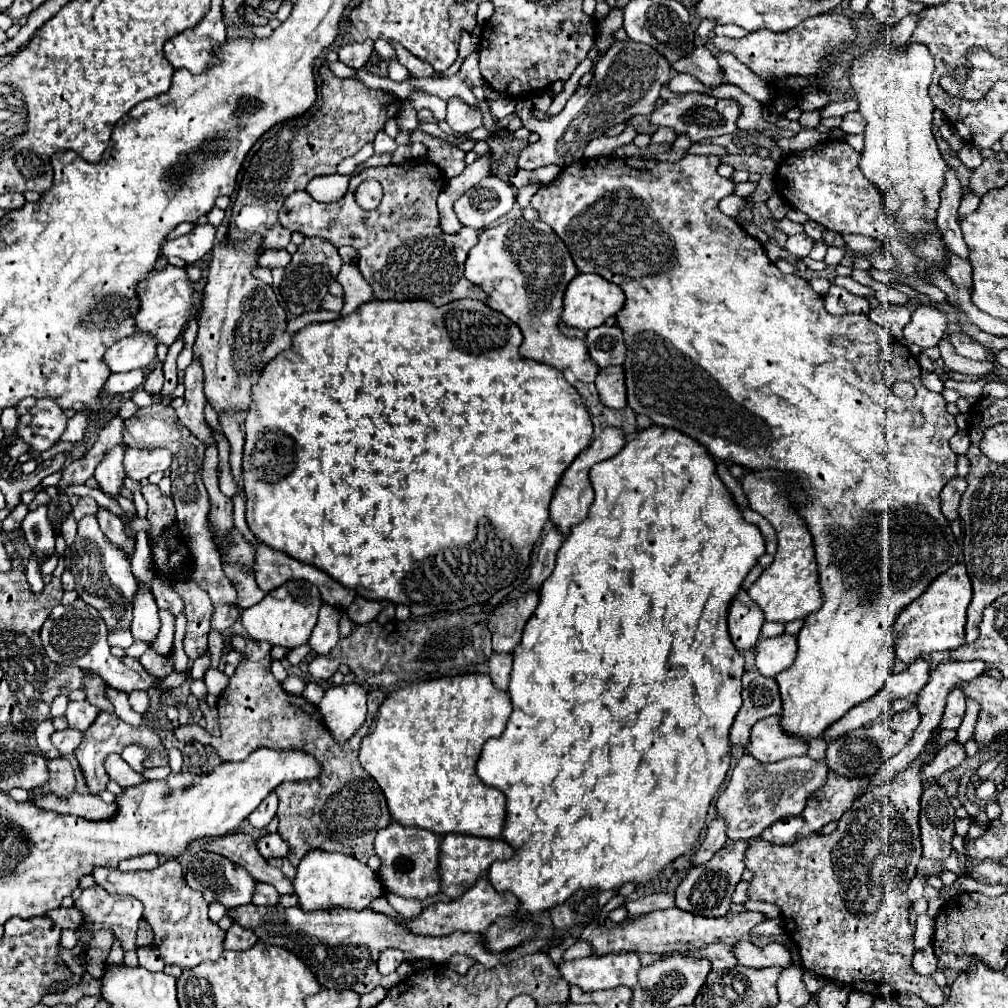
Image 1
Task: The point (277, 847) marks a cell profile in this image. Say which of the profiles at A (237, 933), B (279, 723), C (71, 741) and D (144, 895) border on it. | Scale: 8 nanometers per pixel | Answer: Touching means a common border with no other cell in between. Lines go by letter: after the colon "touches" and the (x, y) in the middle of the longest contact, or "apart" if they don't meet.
A: apart
B: touches (286, 842)
C: apart
D: apart

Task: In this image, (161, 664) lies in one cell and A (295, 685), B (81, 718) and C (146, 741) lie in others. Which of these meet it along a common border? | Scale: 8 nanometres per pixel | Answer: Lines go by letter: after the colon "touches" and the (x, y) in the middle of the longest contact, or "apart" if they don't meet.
A: apart
B: apart
C: apart

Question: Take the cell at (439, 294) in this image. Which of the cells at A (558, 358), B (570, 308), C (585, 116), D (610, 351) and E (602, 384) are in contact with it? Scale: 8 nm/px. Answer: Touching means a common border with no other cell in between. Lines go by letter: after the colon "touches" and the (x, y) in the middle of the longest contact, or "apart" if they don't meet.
A: touches (465, 276)
B: apart
C: apart
D: apart
E: apart

